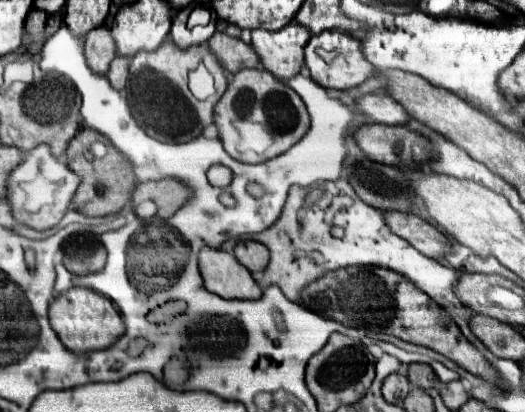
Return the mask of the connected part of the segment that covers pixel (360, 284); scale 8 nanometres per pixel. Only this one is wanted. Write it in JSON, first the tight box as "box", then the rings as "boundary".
{"box":[302,267,500,383],"boundary":[[[344,267],[328,271],[304,287],[302,305],[312,313],[340,321],[348,327],[374,333],[388,333],[402,341],[428,347],[452,359],[462,369],[480,375],[486,381],[500,383],[496,371],[468,343],[468,339],[460,333],[458,325],[452,321],[452,317],[438,303],[432,301],[430,305],[430,297],[424,291],[416,289],[406,277],[400,277],[394,271],[382,267]]]}

